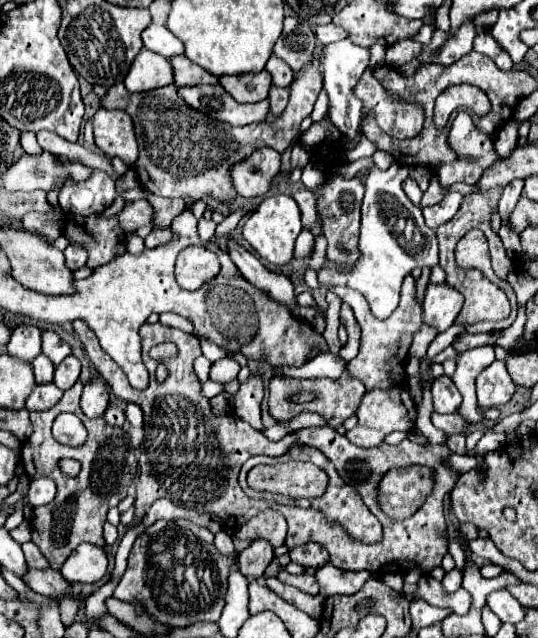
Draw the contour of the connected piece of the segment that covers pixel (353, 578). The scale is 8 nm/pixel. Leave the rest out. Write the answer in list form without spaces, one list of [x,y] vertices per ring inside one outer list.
[[[327,564],[327,566],[321,566],[317,572],[315,572],[315,578],[321,586],[319,594],[329,598],[329,596],[335,596],[335,594],[357,594],[361,590],[361,586],[371,578],[373,574],[371,572],[357,572],[357,570],[341,570],[333,564]]]

